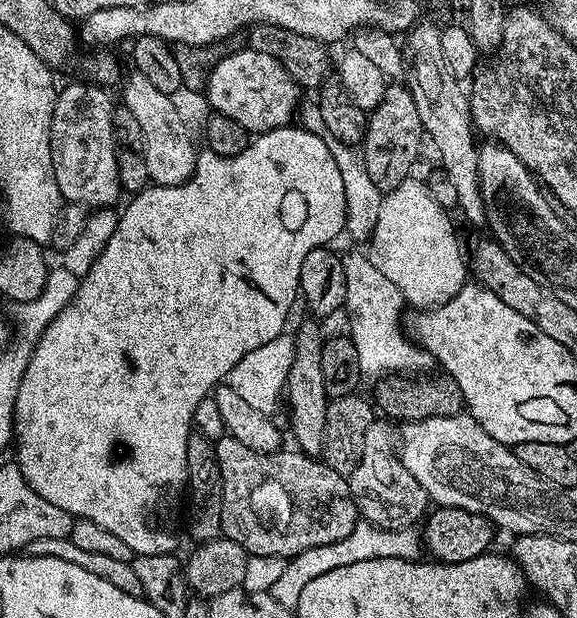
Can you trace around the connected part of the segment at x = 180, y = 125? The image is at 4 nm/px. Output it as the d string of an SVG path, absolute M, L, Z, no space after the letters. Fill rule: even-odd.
M135 71L129 72L122 81L124 85L123 108L134 114L134 119L142 123L144 136L144 158L148 180L152 185L183 185L192 178L198 160L198 148L188 134L188 125L182 114L176 110L176 105L169 94L158 91L146 75ZM128 77L128 78L127 78Z

